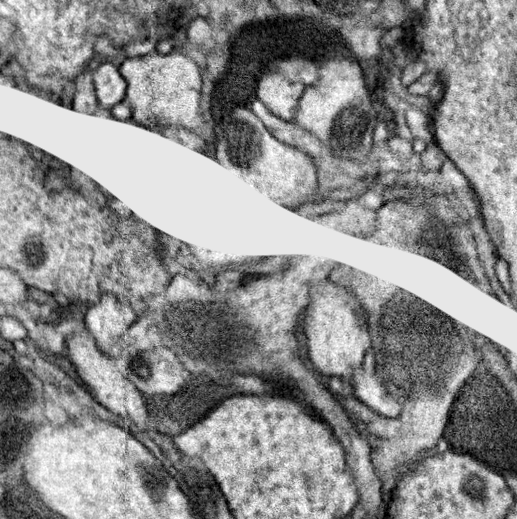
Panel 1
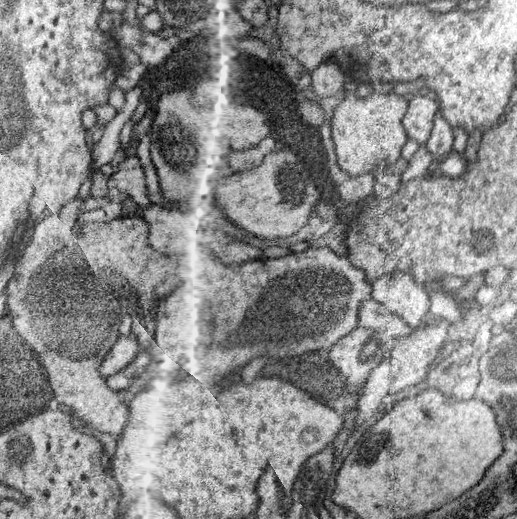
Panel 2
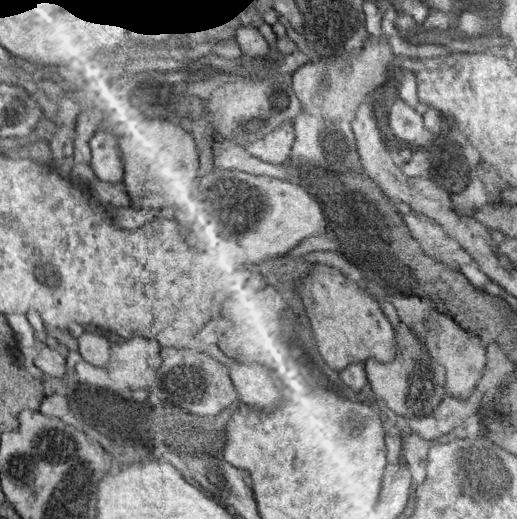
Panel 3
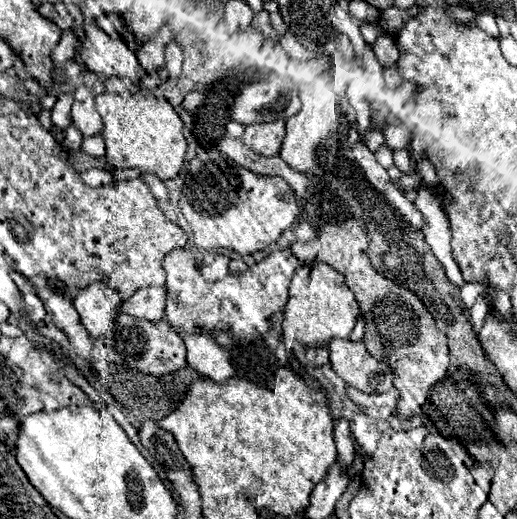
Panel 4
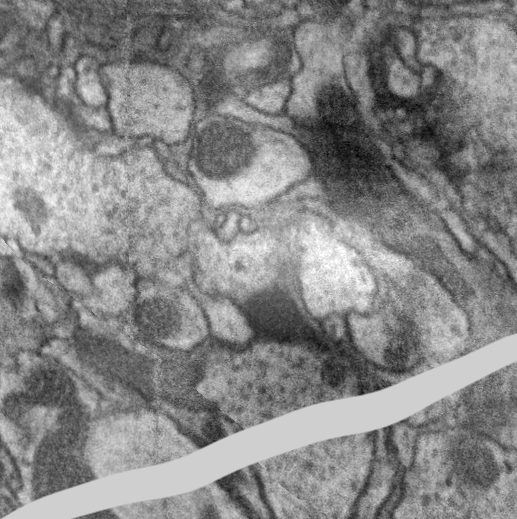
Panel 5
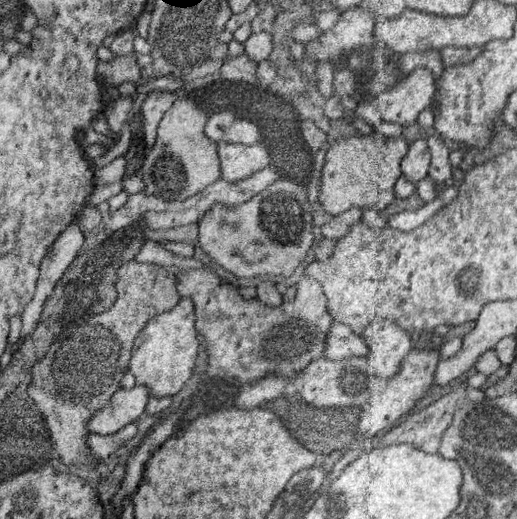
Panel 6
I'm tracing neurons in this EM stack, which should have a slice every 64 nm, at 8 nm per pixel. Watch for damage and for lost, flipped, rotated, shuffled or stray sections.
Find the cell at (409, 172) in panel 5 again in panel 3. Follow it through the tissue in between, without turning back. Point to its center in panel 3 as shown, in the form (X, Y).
(438, 247)

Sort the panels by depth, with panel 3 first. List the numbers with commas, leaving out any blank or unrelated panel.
3, 5, 4, 6, 1, 2

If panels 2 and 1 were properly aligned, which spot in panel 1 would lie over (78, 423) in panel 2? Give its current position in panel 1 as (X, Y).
(417, 467)

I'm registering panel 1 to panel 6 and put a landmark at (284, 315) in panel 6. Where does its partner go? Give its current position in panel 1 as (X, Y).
(210, 307)

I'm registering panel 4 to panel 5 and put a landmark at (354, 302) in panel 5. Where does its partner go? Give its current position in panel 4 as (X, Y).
(338, 326)

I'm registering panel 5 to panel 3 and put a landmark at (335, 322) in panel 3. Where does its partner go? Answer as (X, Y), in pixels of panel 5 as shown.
(319, 270)

